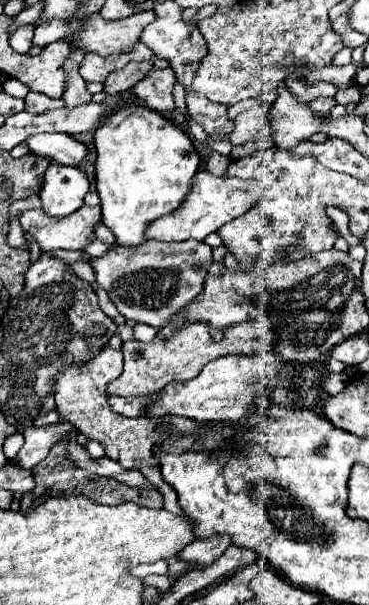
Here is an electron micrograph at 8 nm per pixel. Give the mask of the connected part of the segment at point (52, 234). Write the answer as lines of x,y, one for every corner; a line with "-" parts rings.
82,205
80,211
62,219
50,217
40,209
32,209
22,213
20,225
36,237
42,251
80,251
96,239
94,227
100,223
100,215
100,205

